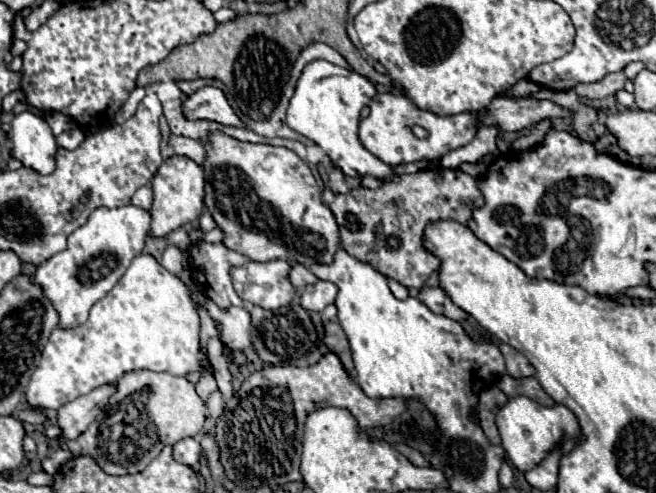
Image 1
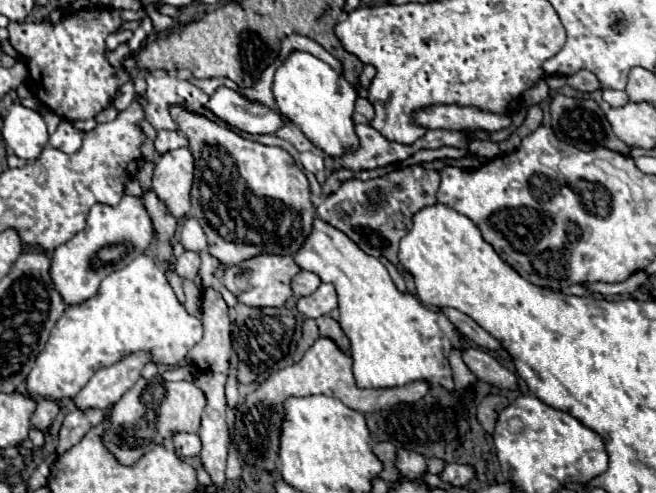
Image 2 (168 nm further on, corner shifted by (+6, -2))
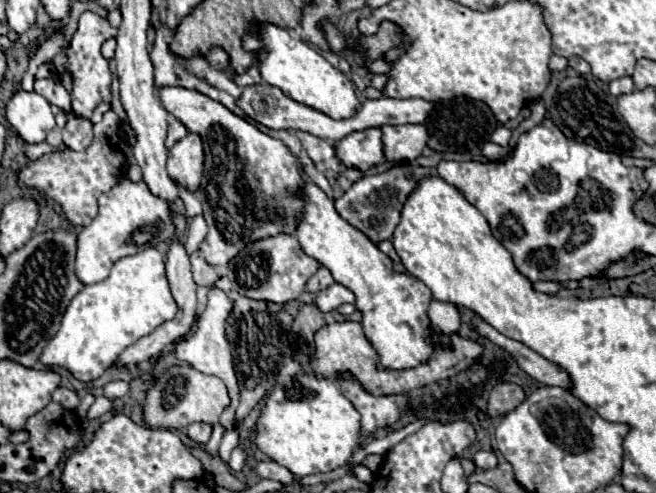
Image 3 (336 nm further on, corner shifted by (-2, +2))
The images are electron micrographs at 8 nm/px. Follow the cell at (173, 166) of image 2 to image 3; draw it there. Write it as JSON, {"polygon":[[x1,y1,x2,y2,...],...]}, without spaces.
{"polygon":[[189,132,185,140,179,140,167,158,167,172,171,178,187,186,189,190,197,190,203,174,203,142,197,134]]}

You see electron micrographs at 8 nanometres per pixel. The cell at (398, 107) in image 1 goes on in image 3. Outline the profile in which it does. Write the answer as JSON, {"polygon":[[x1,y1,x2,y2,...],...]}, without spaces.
{"polygon":[[367,128,345,136,345,140,339,140,339,144,335,146,335,152,345,166,353,166,363,172,375,164,385,162,379,128]]}

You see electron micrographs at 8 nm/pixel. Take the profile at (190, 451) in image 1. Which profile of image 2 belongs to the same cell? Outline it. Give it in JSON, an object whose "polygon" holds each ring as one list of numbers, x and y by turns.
{"polygon":[[175,434,173,436,173,444,175,444,175,452,181,458,189,458,189,456,197,456,201,452,201,440,197,434]]}

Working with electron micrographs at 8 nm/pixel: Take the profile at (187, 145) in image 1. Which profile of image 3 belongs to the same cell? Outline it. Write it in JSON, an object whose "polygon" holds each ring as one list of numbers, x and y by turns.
{"polygon":[[173,120,169,124,169,130,167,130,167,140,165,140,165,146,171,148,177,140,181,140,183,136,187,136,187,128,179,122,179,120]]}

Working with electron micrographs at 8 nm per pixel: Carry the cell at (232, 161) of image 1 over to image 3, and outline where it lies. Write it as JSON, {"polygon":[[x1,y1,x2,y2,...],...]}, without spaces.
{"polygon":[[163,86,157,88,157,94,163,108,183,122,189,132,199,134,205,146,201,190,205,194,203,218,209,232,199,246,201,258,211,266,227,266,227,262,253,240,277,236,281,232,295,234,303,204,293,192,301,188,303,174,289,148,197,90]]}

